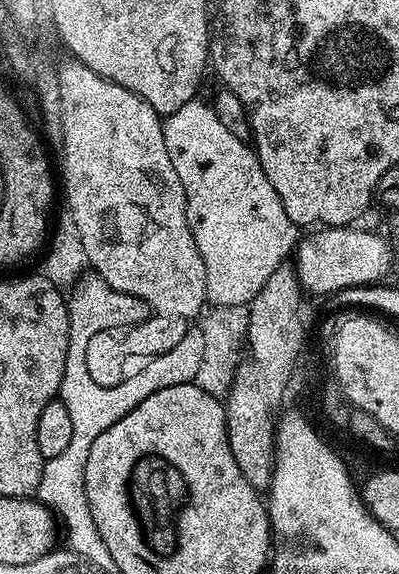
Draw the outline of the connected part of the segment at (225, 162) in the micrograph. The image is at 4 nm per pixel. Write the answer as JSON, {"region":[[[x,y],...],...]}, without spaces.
{"region":[[[194,99],[163,121],[163,141],[170,162],[182,182],[187,200],[187,222],[194,235],[195,245],[202,256],[206,275],[205,299],[213,306],[247,304],[260,292],[272,272],[297,247],[299,227],[286,214],[278,192],[266,178],[255,149],[245,140],[236,138],[223,126],[209,103]]]}

